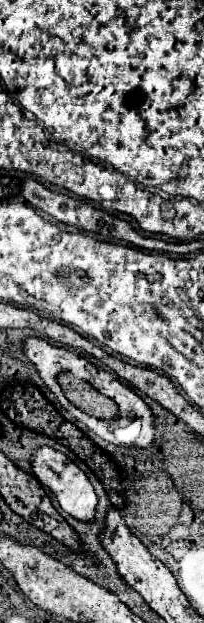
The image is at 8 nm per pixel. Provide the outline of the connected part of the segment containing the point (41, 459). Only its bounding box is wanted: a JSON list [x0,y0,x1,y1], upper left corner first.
[31,446,99,522]

